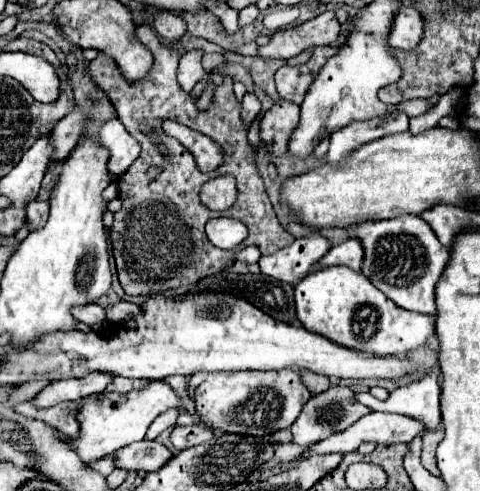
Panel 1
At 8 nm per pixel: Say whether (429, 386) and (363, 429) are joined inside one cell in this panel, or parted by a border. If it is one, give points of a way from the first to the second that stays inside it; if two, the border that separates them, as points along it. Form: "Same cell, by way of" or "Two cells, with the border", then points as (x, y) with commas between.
Two cells, with the border (372, 412), (396, 413), (399, 415), (406, 415), (407, 417), (412, 417), (413, 419), (418, 419), (424, 425), (425, 431)

